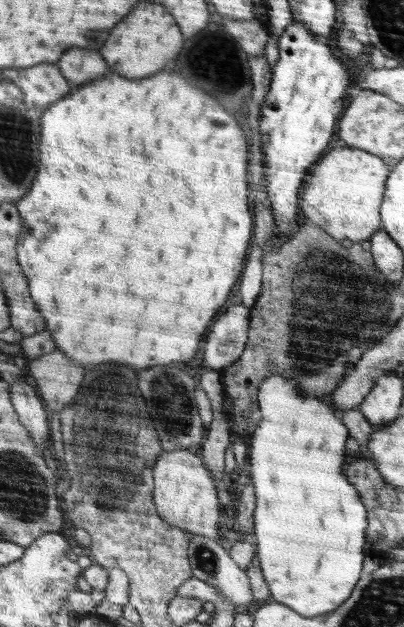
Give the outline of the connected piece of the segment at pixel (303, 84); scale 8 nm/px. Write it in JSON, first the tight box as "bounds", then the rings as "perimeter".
{"bounds":[257,22,353,236],"perimeter":[[[293,22],[282,33],[282,36],[279,36],[278,40],[278,52],[280,53],[280,58],[277,59],[277,62],[272,66],[272,84],[269,84],[267,94],[265,95],[264,101],[260,104],[260,117],[258,118],[257,130],[260,136],[260,148],[262,148],[262,154],[264,154],[265,160],[265,192],[270,202],[270,211],[273,215],[273,220],[275,224],[276,233],[281,235],[289,236],[291,235],[291,226],[297,222],[297,200],[299,200],[299,190],[301,190],[301,184],[303,184],[303,176],[307,174],[309,166],[311,164],[316,164],[321,156],[321,152],[327,148],[329,140],[331,140],[331,134],[333,134],[333,128],[335,128],[335,122],[343,110],[343,98],[345,98],[345,92],[349,92],[347,88],[351,86],[353,82],[353,72],[339,60],[339,56],[323,42],[319,42],[319,37],[311,35],[311,31],[305,27],[302,22]]]}

